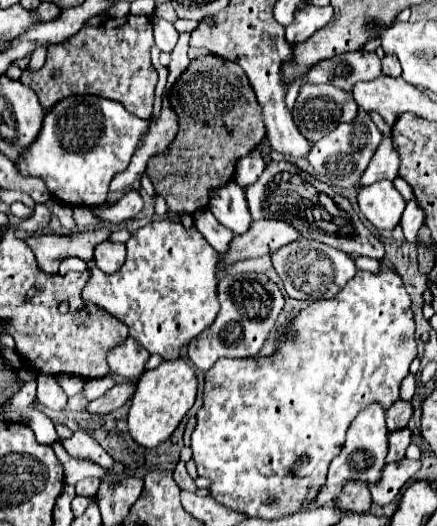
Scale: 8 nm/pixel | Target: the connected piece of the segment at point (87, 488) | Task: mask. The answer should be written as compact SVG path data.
M83 478L83 480L79 480L77 484L75 484L75 490L77 490L77 494L81 494L81 496L93 496L93 494L97 494L97 488L99 486L99 480L97 478Z

